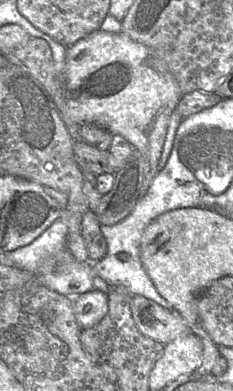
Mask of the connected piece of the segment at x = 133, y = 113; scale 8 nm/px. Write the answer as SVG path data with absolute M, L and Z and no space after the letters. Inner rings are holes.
M98 29L66 49L65 97L68 102L65 123L99 125L112 135L121 135L138 150L145 160L145 180L156 175L170 116L182 96L179 85L166 63L149 47L134 41L123 31L105 32Z

